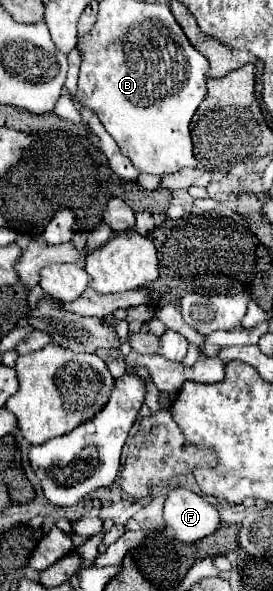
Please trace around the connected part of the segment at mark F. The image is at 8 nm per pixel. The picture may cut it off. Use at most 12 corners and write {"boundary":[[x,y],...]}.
{"boundary":[[187,488],[165,502],[165,522],[191,544],[213,534],[217,508]]}

